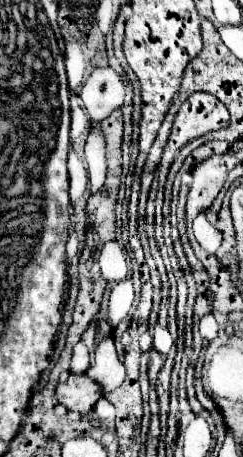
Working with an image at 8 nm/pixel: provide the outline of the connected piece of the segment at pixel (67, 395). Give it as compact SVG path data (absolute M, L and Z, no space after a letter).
M70 374L66 382L60 382L56 386L56 398L68 410L88 414L102 398L102 388L86 374Z

